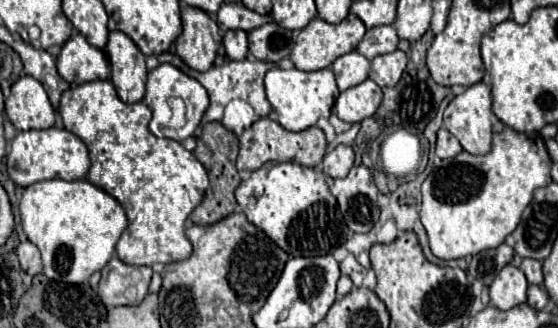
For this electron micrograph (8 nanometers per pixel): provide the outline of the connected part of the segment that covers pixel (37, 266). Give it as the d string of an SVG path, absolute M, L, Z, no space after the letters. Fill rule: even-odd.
M20 242L16 248L16 254L20 258L20 266L24 272L36 276L42 272L42 260L40 260L40 250L32 242Z

